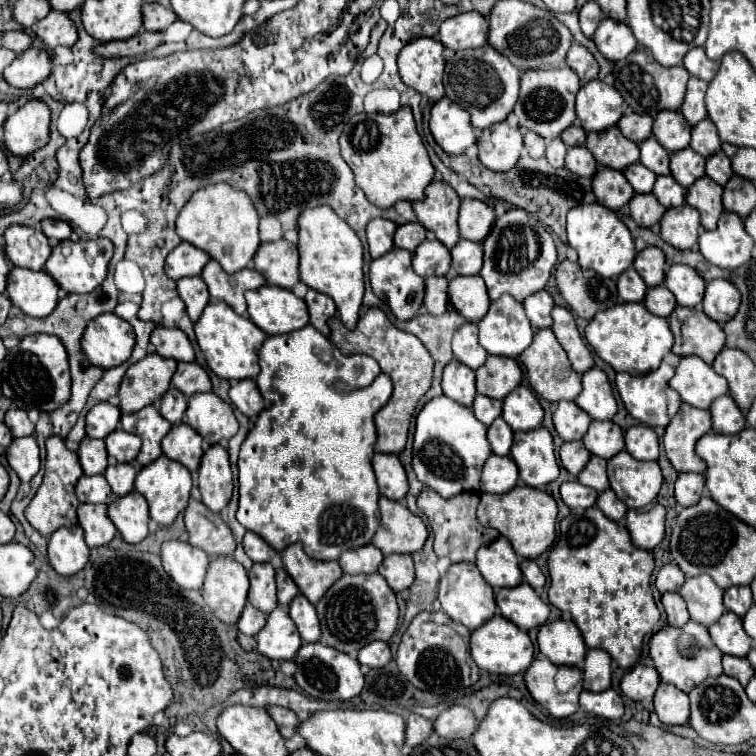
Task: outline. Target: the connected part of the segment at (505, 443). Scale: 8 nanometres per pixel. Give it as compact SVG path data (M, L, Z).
M502 418L494 420L494 424L488 426L488 440L490 440L490 446L492 446L494 454L508 456L510 446L512 446L512 438L514 438L514 432Z

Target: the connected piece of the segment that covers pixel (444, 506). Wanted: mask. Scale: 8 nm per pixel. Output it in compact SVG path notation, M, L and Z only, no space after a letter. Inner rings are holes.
M426 488L418 496L418 508L428 518L432 530L434 530L434 552L438 556L448 556L452 562L474 562L476 550L484 544L494 542L500 532L494 528L486 528L476 520L476 508L480 502L478 492L462 492L454 498L442 498L438 492Z

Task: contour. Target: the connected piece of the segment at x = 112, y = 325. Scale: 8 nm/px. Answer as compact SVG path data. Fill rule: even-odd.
M100 314L94 318L82 336L82 350L86 358L104 370L126 362L134 348L132 326L116 314Z

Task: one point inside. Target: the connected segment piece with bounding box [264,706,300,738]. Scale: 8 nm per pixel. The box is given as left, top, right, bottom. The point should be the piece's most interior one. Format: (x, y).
(287, 722)

